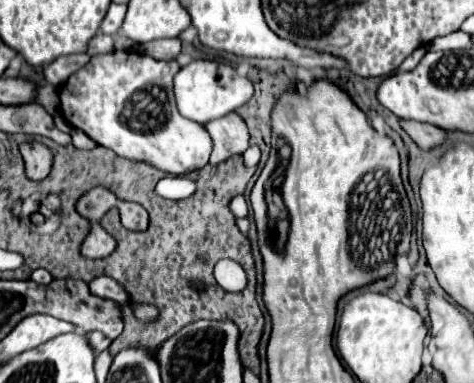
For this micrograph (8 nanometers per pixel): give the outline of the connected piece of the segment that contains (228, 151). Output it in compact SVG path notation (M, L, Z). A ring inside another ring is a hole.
M235 112L207 122L205 128L213 142L213 152L209 158L209 164L213 164L213 166L217 166L219 162L225 162L227 158L231 158L235 154L243 154L249 146L247 126L245 126L243 118L237 116Z

